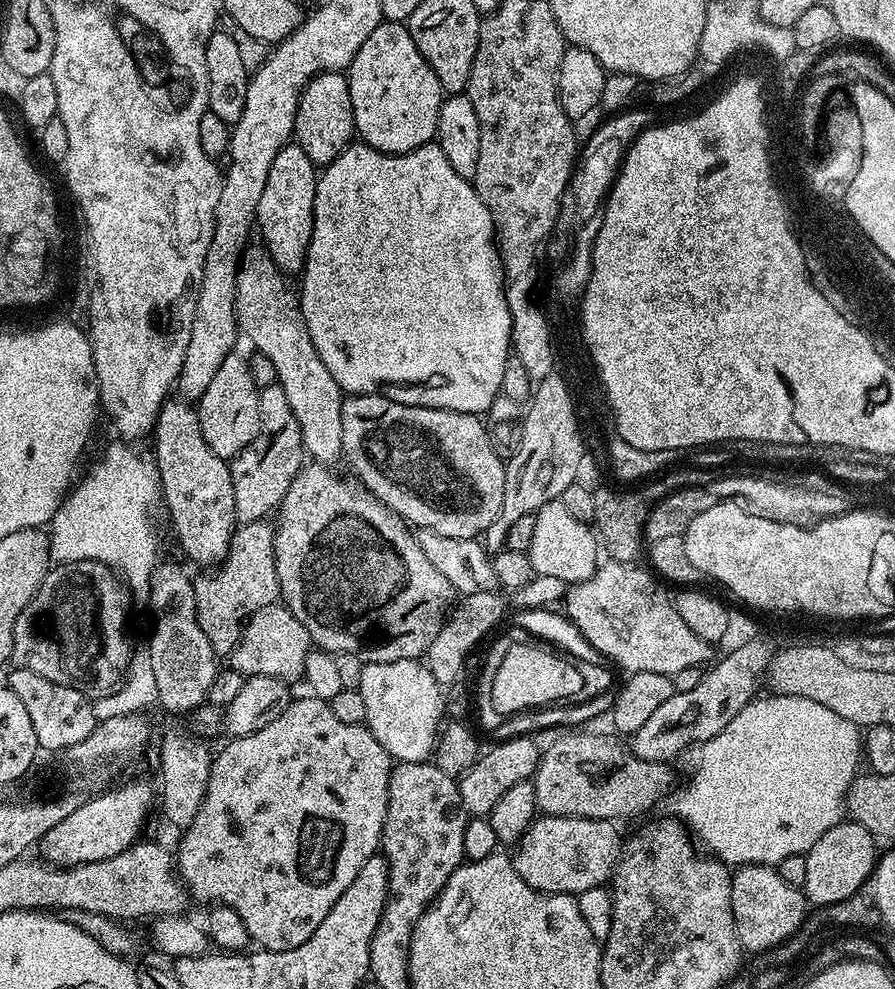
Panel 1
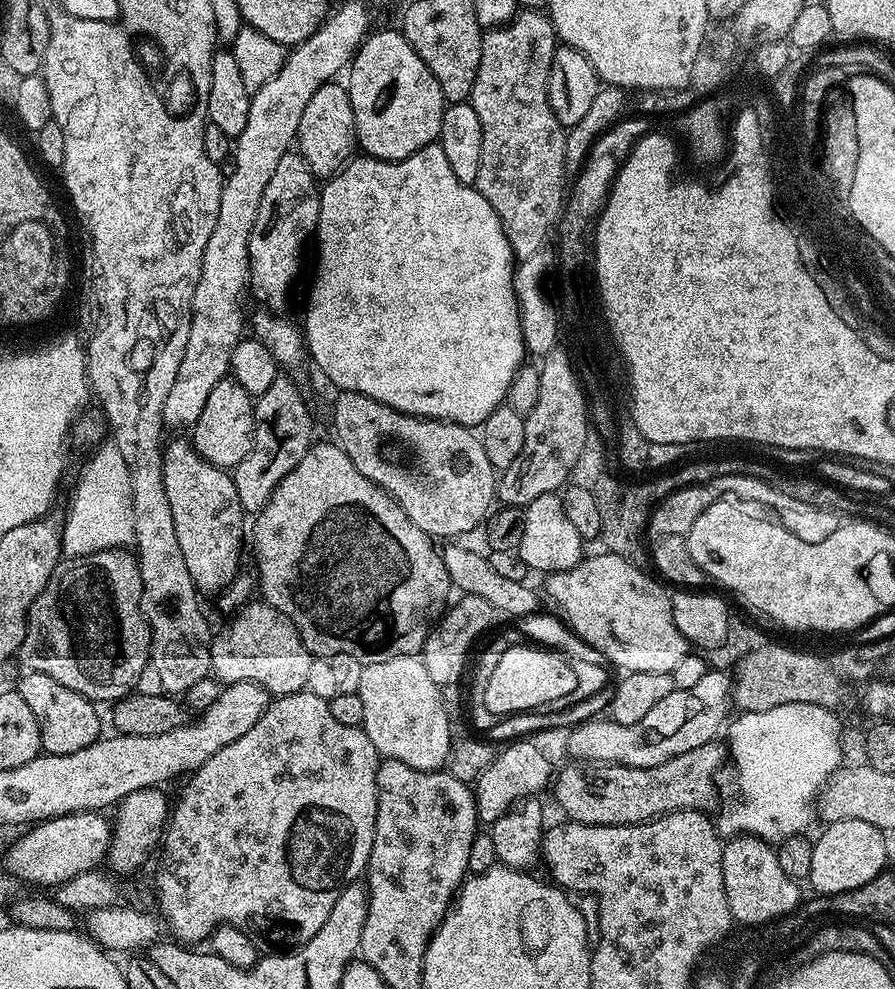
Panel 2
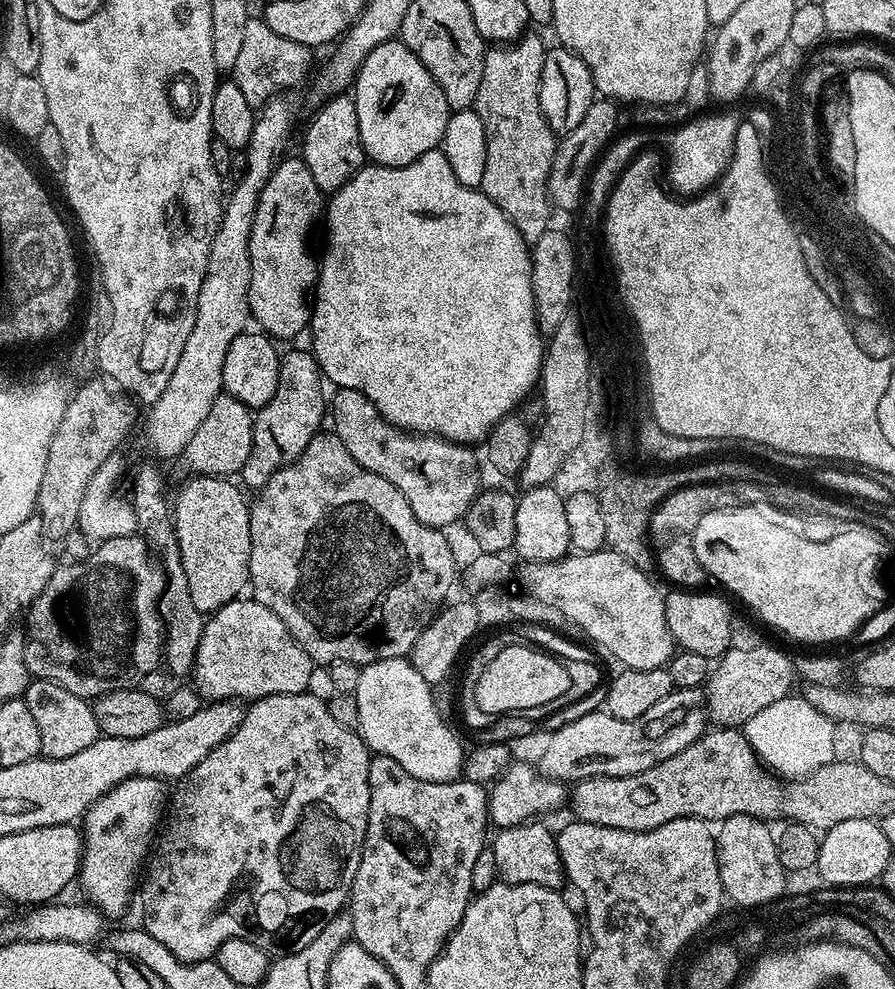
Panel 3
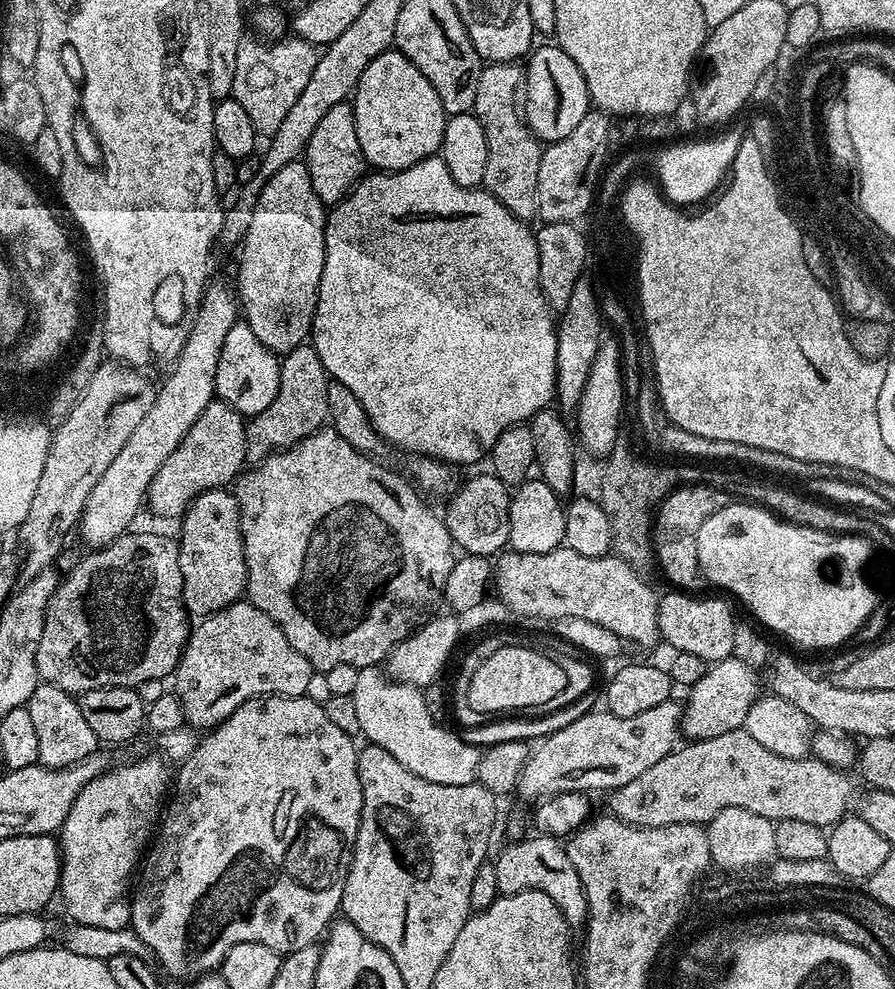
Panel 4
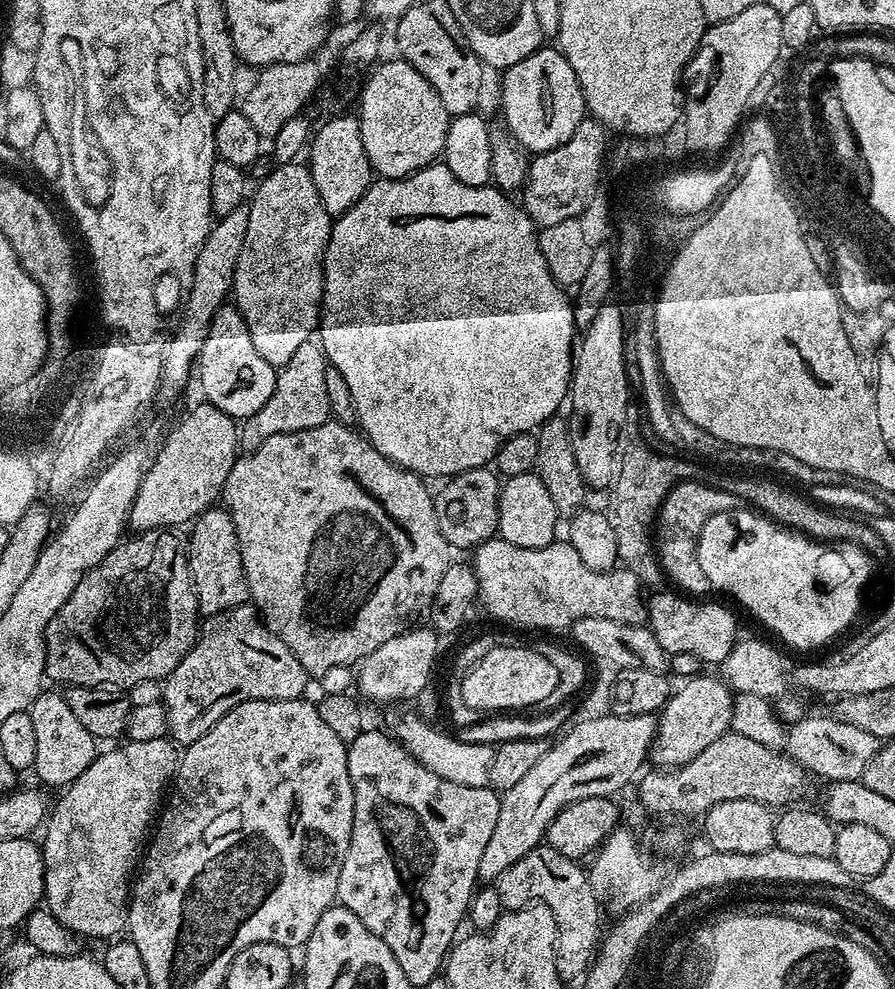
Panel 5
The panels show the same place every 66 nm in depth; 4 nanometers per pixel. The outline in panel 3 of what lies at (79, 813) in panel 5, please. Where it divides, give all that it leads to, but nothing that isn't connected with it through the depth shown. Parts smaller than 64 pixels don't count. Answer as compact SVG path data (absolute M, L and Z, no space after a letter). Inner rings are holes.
M131 776L117 788L109 790L105 796L98 797L82 817L84 854L80 858L78 885L80 884L81 890L84 891L83 899L91 907L103 912L105 917L122 915L132 900L132 891L135 888L137 891L138 877L149 859L150 849L153 847L154 837L157 835L158 825L166 808L164 788L166 788L165 781L155 776Z

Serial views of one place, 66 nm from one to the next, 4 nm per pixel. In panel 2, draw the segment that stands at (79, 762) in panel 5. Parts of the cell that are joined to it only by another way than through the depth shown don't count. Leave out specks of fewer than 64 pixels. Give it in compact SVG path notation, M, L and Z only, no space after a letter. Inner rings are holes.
M25 671L23 675L18 690L22 698L26 698L30 710L34 710L34 718L38 718L40 746L47 755L74 754L74 750L82 750L101 739L100 716L93 701L70 690L70 686L62 686L62 682L54 682L50 674Z

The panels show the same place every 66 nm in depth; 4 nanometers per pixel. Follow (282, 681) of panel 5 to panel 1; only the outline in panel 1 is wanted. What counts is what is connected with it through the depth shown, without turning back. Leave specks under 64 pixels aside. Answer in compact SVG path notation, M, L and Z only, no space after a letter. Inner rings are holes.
M277 602L260 607L247 617L241 629L240 640L228 660L231 669L246 678L276 677L285 682L293 682L303 677L306 656L311 649L309 632L283 603Z

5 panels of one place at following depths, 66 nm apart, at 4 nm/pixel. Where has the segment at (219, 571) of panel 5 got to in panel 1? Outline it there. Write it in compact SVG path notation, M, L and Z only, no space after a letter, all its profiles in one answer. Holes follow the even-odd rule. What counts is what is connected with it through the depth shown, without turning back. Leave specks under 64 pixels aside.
M169 398L165 400L156 419L154 437L156 436L156 474L160 476L160 490L162 504L168 507L168 516L172 519L172 528L176 531L176 540L180 548L196 564L200 566L215 566L223 560L228 553L228 543L232 534L238 527L234 514L234 482L229 461L223 460L210 446L206 446L206 438L202 438L200 414L195 407L192 408L187 399Z

